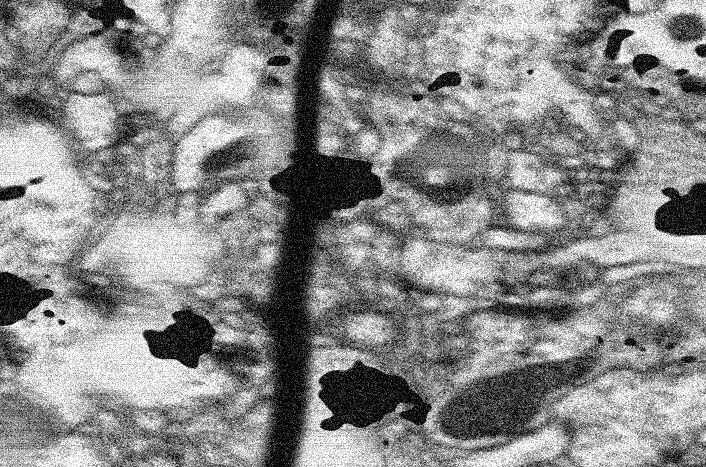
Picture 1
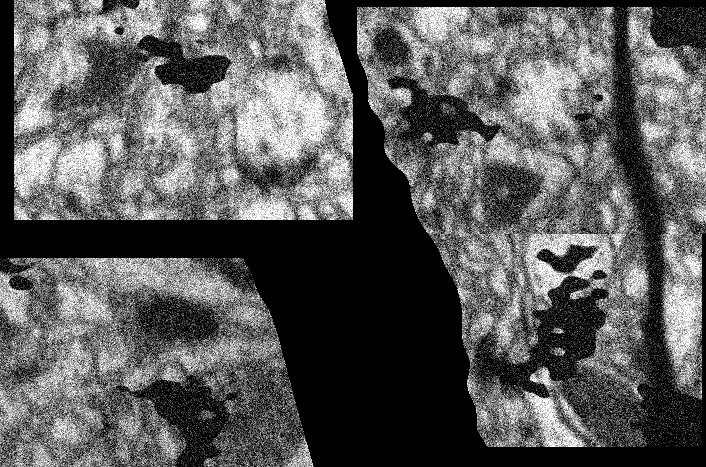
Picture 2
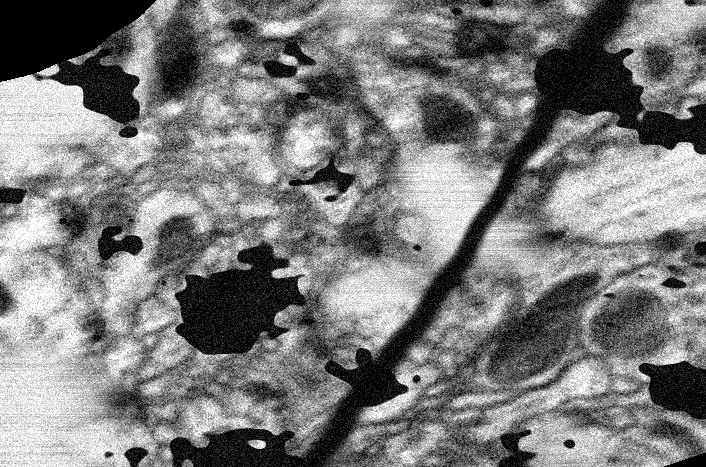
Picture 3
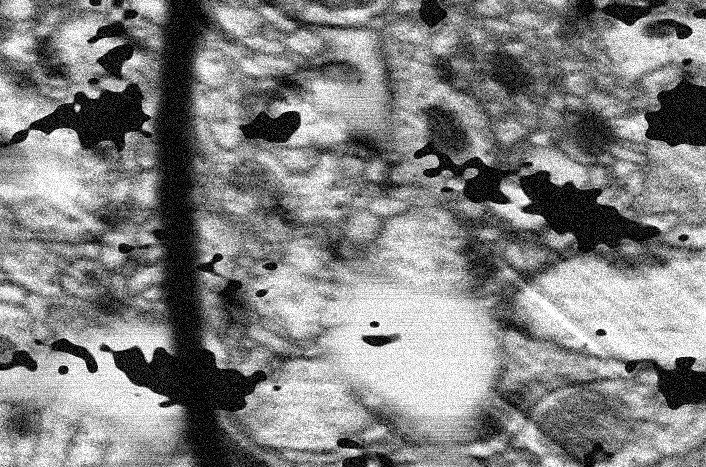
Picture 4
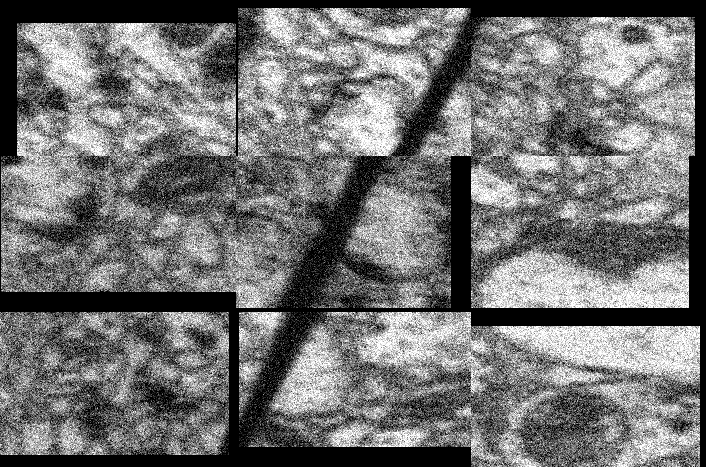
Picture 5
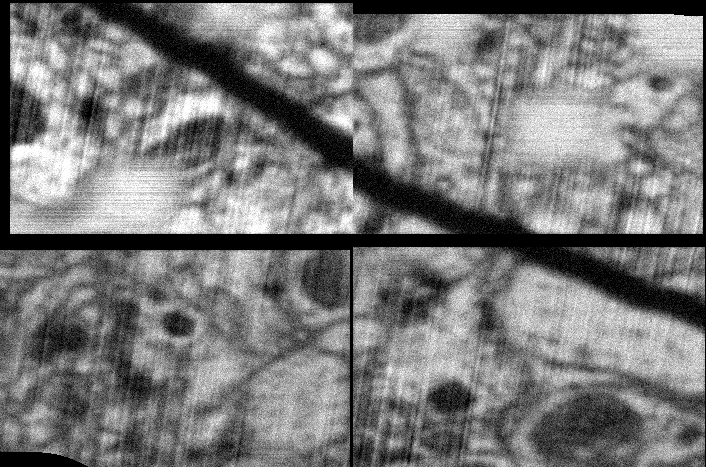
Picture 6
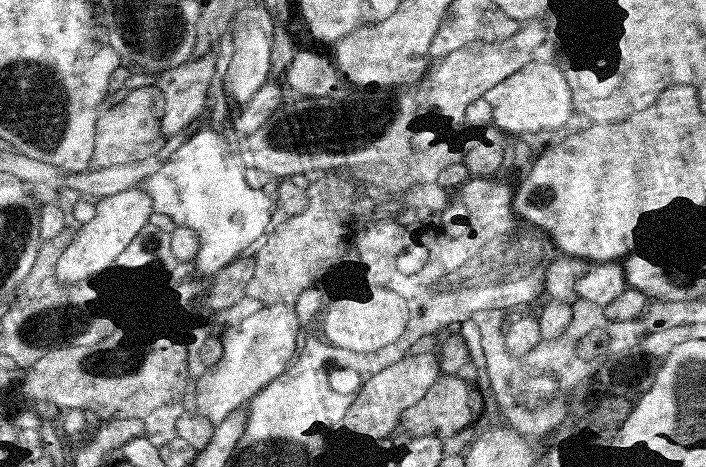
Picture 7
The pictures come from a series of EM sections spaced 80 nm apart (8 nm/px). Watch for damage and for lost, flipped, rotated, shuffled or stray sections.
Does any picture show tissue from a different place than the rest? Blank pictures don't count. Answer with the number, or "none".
7

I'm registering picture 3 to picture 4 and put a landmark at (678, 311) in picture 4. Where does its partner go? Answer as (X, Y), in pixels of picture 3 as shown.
(676, 187)

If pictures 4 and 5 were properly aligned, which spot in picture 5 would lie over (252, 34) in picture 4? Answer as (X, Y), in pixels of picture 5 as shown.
(307, 44)

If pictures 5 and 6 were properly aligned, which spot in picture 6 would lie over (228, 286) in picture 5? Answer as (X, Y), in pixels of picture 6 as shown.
(196, 276)

